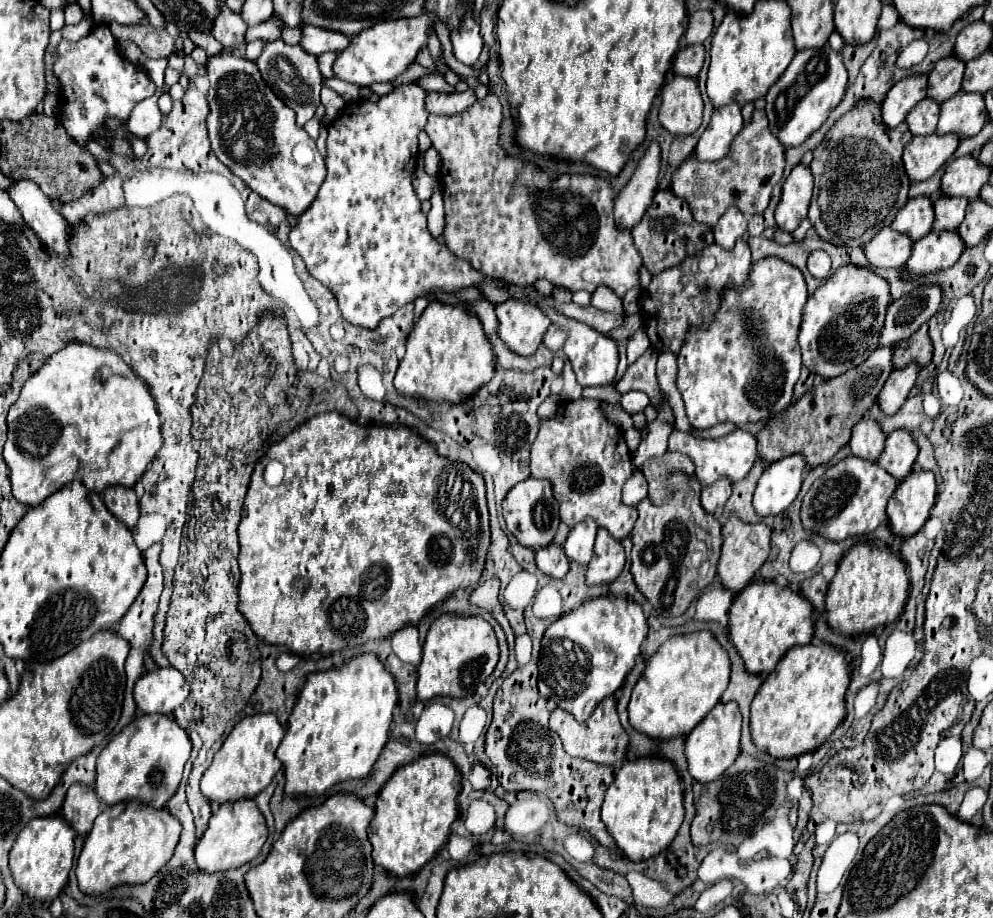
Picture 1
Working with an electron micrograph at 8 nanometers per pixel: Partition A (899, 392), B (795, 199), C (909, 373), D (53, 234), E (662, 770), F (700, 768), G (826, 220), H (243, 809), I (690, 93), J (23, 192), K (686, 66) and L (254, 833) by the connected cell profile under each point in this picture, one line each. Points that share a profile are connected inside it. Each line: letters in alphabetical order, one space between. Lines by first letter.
A C
B
D J
E
F
G
H L
I
K

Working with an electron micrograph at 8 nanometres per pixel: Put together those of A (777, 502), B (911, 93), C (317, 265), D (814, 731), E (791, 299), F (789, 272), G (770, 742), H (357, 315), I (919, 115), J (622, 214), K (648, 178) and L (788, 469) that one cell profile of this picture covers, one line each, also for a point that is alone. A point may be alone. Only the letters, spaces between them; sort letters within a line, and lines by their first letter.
A L
B
C H
D G
E F
I
J K

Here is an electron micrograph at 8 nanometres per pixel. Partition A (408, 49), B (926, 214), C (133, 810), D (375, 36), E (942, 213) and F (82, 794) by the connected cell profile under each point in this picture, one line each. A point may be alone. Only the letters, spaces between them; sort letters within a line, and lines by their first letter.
A D
B
C
E
F

